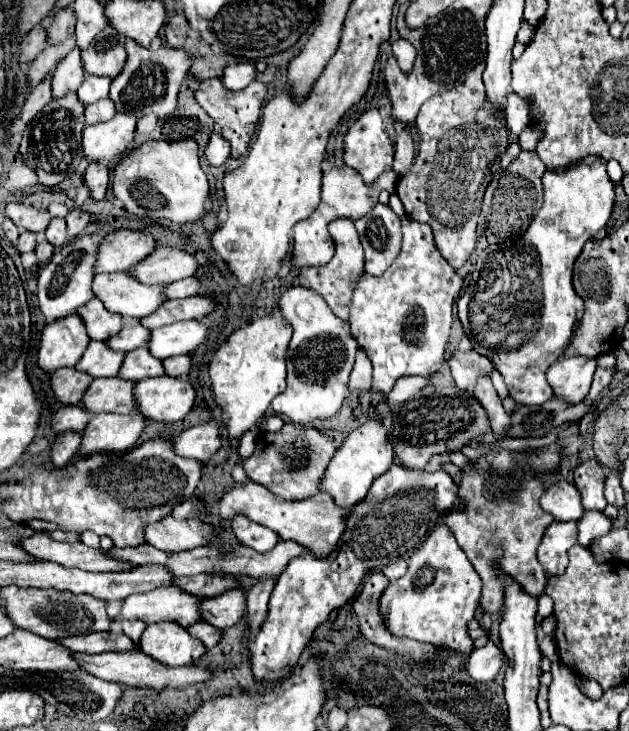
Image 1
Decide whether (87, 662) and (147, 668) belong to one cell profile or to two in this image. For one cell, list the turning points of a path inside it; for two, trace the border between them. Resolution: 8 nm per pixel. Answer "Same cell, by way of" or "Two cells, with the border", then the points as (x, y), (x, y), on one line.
Same cell, by way of (117, 663), (139, 671)

